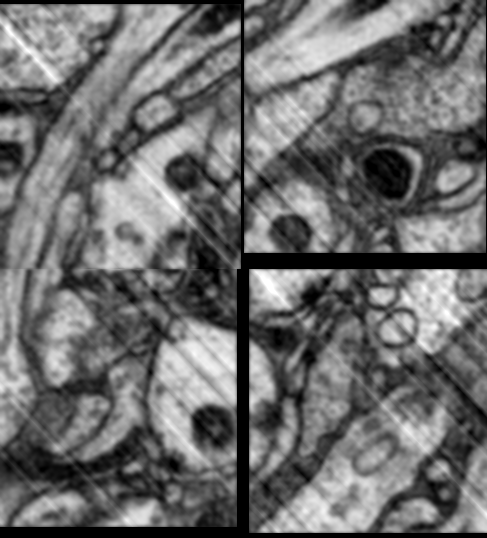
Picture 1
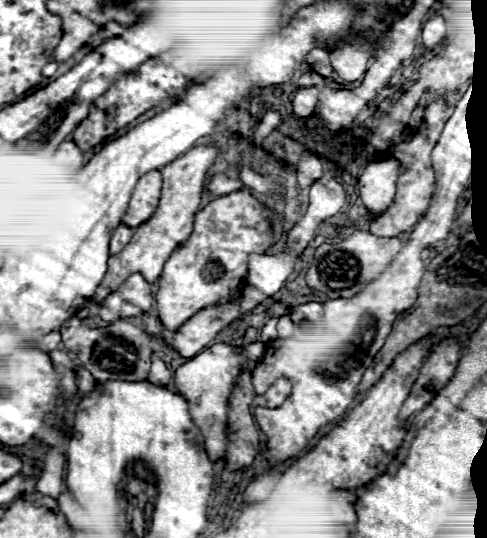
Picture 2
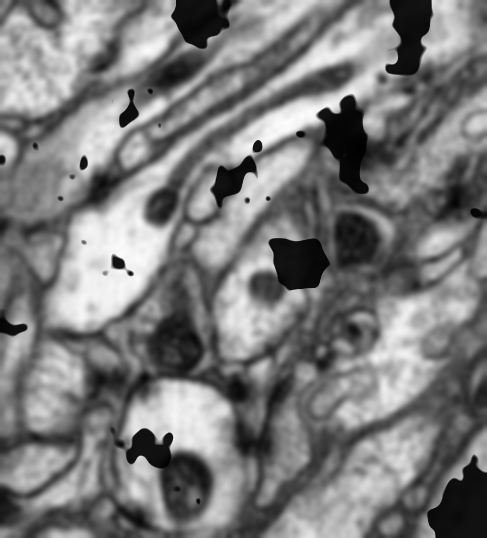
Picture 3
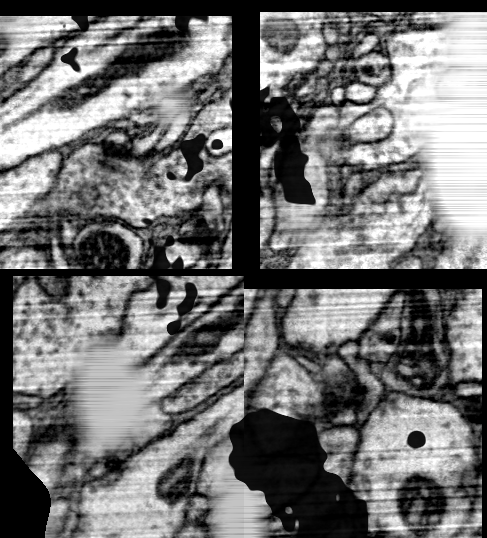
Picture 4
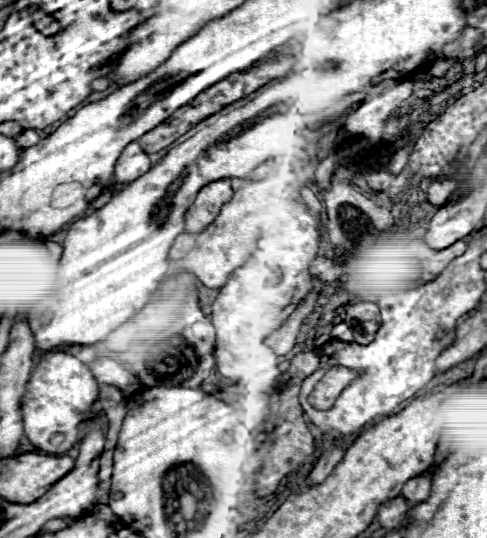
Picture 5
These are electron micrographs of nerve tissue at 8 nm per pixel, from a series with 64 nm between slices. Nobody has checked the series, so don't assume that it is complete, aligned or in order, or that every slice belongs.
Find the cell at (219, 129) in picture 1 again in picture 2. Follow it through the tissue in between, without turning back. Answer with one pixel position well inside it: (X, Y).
(145, 199)

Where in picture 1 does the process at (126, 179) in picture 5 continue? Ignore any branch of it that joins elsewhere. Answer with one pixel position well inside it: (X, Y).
(152, 113)

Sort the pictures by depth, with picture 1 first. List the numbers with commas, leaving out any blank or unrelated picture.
1, 4, 3, 5, 2

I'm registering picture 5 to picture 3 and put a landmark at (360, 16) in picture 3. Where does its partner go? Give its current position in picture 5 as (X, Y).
(361, 7)

